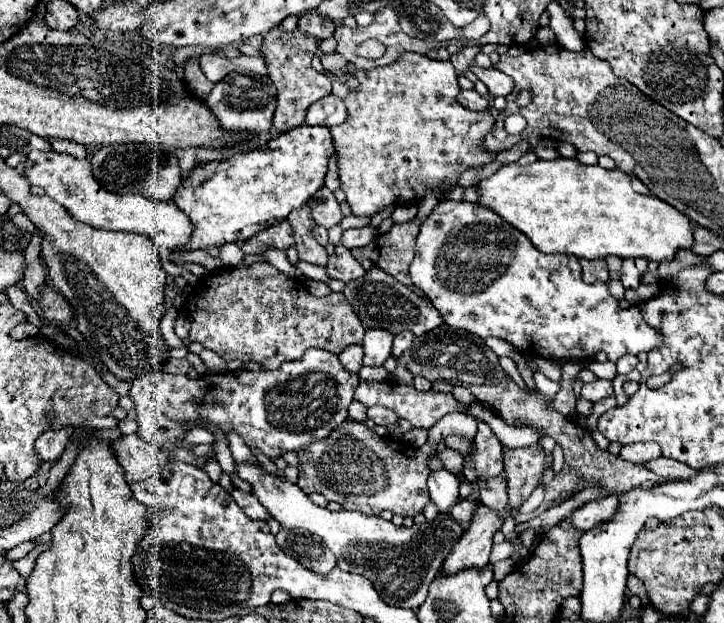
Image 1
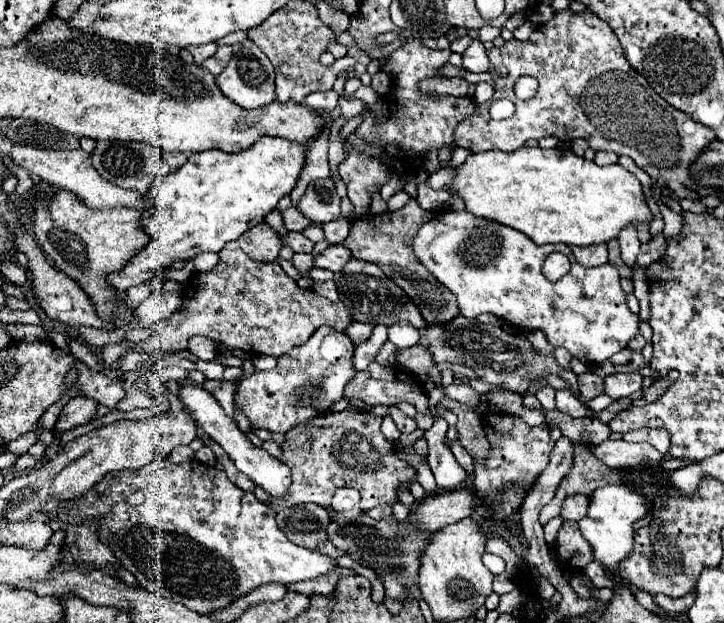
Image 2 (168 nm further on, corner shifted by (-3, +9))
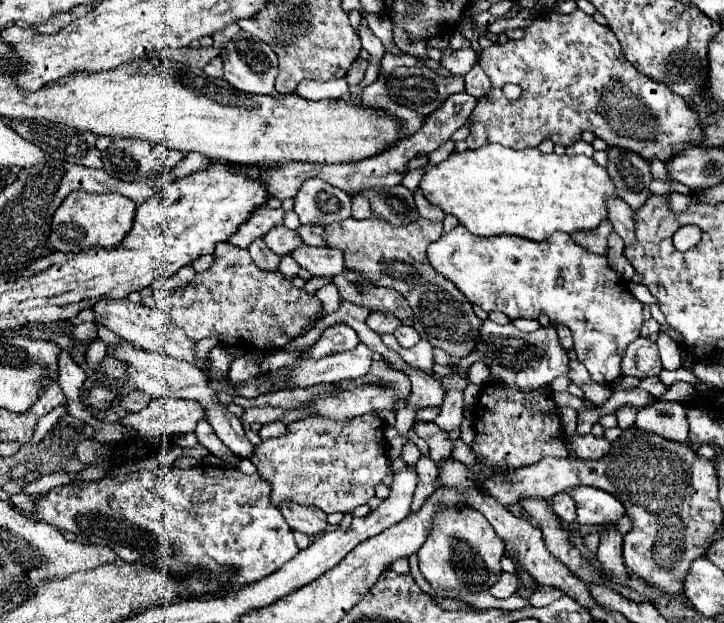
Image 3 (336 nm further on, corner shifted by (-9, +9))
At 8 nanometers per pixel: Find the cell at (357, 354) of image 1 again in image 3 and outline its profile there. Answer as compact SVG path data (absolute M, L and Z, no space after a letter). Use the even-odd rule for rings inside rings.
M372 312L368 318L366 318L366 326L370 330L374 330L376 334L392 334L396 330L396 326L400 326L402 322L398 318L392 318L388 314L380 314L380 312Z

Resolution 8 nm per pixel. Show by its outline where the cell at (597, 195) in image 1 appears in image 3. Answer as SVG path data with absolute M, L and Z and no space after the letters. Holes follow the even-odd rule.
M488 144L484 148L450 154L444 162L426 168L418 188L432 204L440 206L446 214L454 214L460 220L460 224L464 224L472 234L514 234L536 242L548 240L554 232L574 234L596 230L604 220L608 220L608 198L618 196L614 180L610 178L606 168L602 168L584 154L558 156L554 152L542 154L538 148L512 150L500 144Z

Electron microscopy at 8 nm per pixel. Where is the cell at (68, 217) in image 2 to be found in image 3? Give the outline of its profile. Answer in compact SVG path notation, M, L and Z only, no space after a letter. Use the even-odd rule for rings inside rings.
M70 192L52 216L50 242L58 252L82 252L90 248L116 248L132 228L136 204L120 194Z

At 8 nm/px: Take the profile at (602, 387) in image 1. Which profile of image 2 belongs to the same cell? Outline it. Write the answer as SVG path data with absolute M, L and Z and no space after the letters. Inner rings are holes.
M634 372L634 374L612 374L608 378L604 378L604 392L612 398L626 398L632 396L636 390L642 388L642 374Z

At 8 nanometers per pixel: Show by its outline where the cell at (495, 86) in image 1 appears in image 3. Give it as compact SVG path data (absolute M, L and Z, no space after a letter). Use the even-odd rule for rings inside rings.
M464 48L464 50L444 50L442 52L442 66L448 68L452 74L464 76L474 64L478 62L478 54L474 48Z

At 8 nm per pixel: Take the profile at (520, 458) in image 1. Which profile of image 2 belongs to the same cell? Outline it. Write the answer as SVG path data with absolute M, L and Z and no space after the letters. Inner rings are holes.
M486 414L482 426L490 444L490 454L484 460L474 462L474 488L480 496L494 498L494 504L490 504L494 518L504 520L516 514L526 498L528 486L532 486L538 474L548 466L554 442L544 424L528 426L522 418L510 414Z

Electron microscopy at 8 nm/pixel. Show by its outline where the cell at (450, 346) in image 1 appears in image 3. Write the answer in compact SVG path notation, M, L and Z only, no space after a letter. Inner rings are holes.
M486 320L482 322L480 338L474 346L474 352L478 352L484 358L490 374L496 378L490 380L492 384L502 384L510 388L520 388L524 392L532 392L542 386L548 386L558 376L568 376L568 354L562 350L556 328L552 324L546 328L538 328L538 332L526 334L520 332L514 324L500 326Z

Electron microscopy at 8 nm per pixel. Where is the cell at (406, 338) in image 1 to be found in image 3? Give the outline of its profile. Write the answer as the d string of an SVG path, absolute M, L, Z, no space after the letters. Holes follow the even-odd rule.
M400 324L396 330L394 330L394 338L398 340L400 346L404 348L412 348L420 342L420 334L414 330L414 326L408 326L408 324Z

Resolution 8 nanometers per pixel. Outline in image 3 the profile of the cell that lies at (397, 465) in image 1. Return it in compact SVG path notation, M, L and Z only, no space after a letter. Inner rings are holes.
M376 412L356 416L350 420L330 420L322 416L304 418L288 424L288 432L280 438L264 440L256 446L254 464L262 478L272 488L272 504L296 502L304 506L318 506L326 514L330 512L352 512L356 506L368 504L374 498L376 486L388 478L388 452L384 440L384 420Z

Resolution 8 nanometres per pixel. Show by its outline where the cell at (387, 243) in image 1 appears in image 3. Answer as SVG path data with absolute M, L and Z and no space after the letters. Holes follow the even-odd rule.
M372 216L372 218L366 218L366 220L348 218L344 222L336 222L332 226L326 226L326 230L328 230L328 242L326 244L330 248L340 248L344 252L346 268L356 270L360 274L364 272L364 276L368 276L376 286L394 288L408 300L408 304L414 312L412 326L416 326L416 330L422 334L424 340L428 340L434 348L442 348L444 352L452 354L452 356L464 358L472 352L472 342L476 342L476 330L480 330L480 320L476 318L474 310L470 308L468 298L450 280L440 278L440 274L426 260L428 244L434 242L436 238L440 238L440 234L442 234L442 222L418 218L418 220L414 220L406 226L392 226L384 218Z

